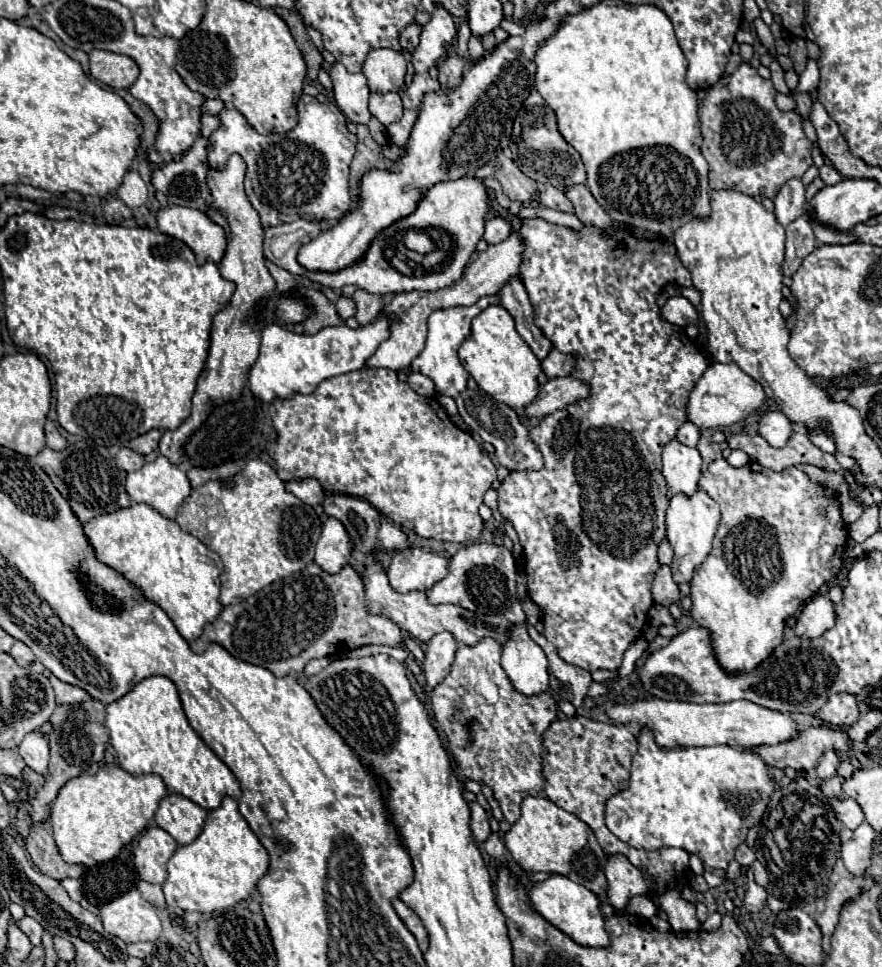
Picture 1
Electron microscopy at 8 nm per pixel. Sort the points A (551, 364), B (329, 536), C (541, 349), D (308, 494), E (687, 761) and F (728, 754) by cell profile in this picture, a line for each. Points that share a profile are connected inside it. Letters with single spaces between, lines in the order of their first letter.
A
B
C
D
E F

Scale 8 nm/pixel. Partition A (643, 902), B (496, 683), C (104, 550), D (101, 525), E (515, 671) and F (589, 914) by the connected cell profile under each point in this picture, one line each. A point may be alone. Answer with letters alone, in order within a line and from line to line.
A
B
C D
E
F

